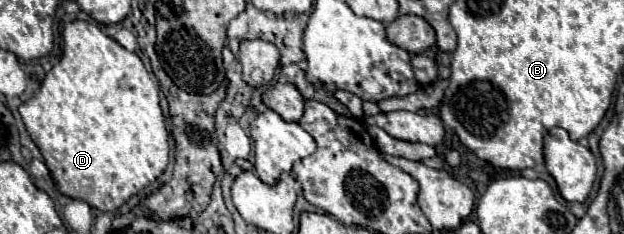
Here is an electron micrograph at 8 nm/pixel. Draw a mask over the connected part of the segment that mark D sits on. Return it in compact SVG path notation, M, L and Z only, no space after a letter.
M81 19L67 23L67 25L63 27L63 43L65 43L65 45L63 45L63 57L61 57L61 61L45 75L39 93L19 107L19 113L21 113L21 117L23 117L23 123L25 123L25 127L27 127L29 135L31 135L31 139L33 139L33 143L41 149L41 155L43 155L43 159L45 159L45 165L47 165L47 169L51 171L51 175L53 175L53 179L55 179L59 191L61 191L63 195L67 195L67 197L83 199L85 203L89 203L89 207L93 207L93 209L97 209L97 211L115 211L115 209L119 209L131 195L139 193L145 185L153 183L153 181L165 171L165 167L167 167L167 163L169 163L169 137L167 137L165 119L163 119L163 113L161 113L161 107L159 107L159 87L157 87L157 83L151 81L151 77L149 77L149 73L147 73L143 61L141 61L135 53L131 53L131 51L127 51L125 47L121 47L115 39L107 37L95 23L81 21Z

